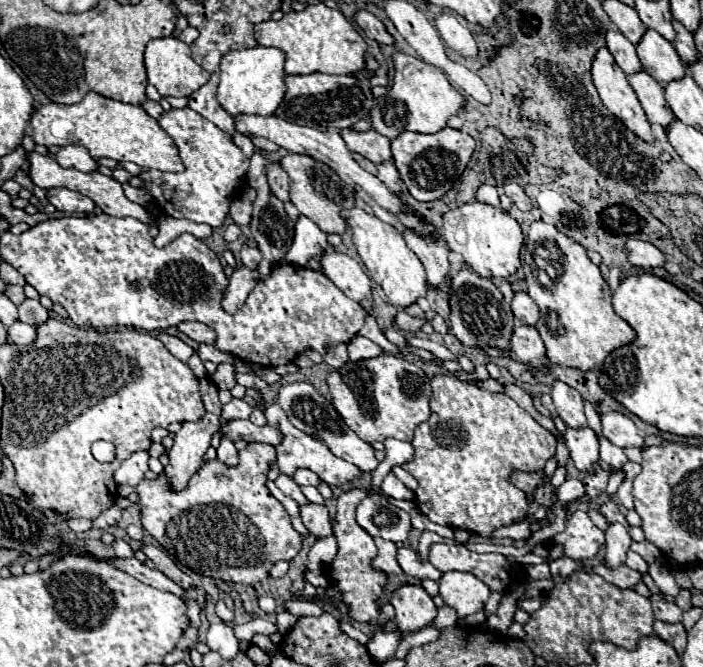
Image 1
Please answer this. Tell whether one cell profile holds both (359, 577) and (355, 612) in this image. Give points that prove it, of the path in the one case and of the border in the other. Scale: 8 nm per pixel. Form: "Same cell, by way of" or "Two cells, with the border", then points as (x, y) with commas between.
Same cell, by way of (360, 595)

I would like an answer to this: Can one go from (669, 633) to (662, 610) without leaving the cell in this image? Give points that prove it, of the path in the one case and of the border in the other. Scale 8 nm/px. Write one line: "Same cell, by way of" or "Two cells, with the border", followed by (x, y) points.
Two cells, with the border (656, 620), (670, 624), (677, 624), (681, 622)

